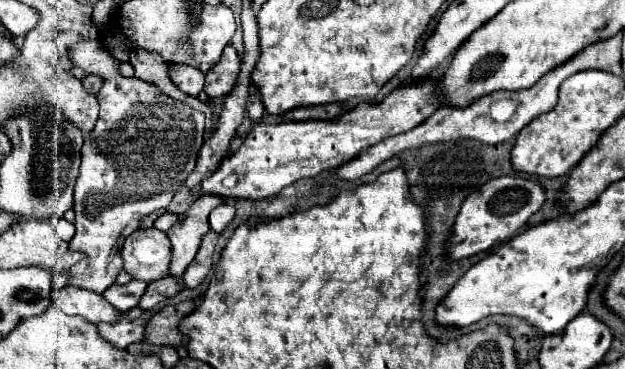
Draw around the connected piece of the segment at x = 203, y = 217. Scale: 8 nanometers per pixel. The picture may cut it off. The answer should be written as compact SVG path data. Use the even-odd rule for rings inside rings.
M206 193L186 213L180 215L178 223L168 231L172 249L174 249L170 275L180 277L186 271L186 267L194 261L200 249L202 237L206 235L206 231L210 231L210 225L208 225L210 211L224 203L226 201L222 201L222 197L210 197L210 193Z

